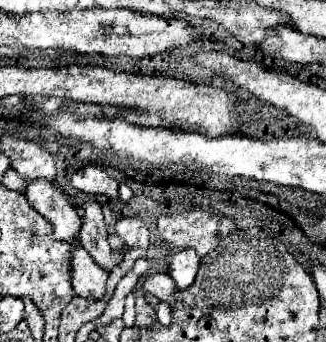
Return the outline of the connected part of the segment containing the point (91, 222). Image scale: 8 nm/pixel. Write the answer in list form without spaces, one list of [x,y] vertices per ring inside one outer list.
[[[95,199],[85,201],[85,205],[81,207],[81,219],[83,219],[83,227],[79,231],[81,245],[105,271],[111,271],[115,265],[123,261],[123,249],[111,251],[107,243],[107,227],[103,221],[101,205]]]

